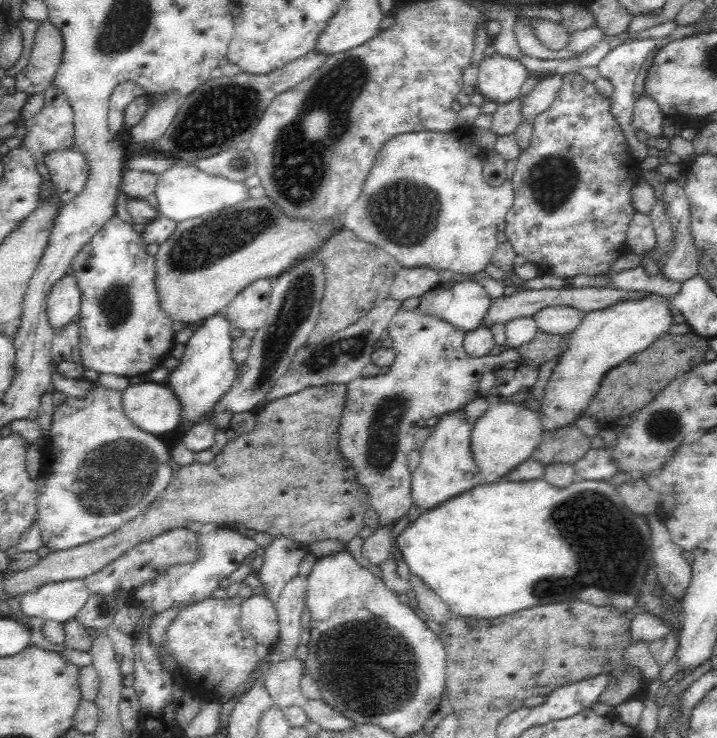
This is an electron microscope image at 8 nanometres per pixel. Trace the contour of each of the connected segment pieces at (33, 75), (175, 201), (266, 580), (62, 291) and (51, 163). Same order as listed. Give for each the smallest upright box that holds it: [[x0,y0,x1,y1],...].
[[15,20,64,94],[153,165,250,223],[256,536,309,604],[47,273,82,329],[44,148,90,205]]

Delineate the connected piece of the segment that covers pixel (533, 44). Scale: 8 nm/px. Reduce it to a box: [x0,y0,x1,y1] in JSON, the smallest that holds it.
[515,19,576,61]

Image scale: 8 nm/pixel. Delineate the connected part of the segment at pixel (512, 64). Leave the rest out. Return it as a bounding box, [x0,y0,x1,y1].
[476,51,529,104]

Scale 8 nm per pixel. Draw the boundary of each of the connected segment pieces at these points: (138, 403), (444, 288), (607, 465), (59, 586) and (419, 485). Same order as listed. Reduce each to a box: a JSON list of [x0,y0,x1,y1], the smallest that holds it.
[[122,381,182,435],[415,279,493,331],[573,447,619,483],[18,579,92,622],[411,409,484,511]]

